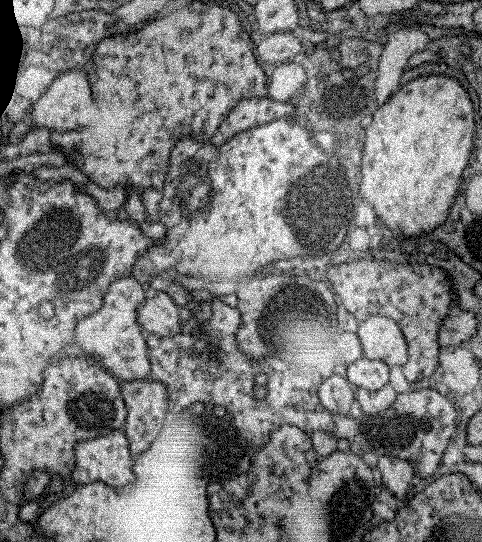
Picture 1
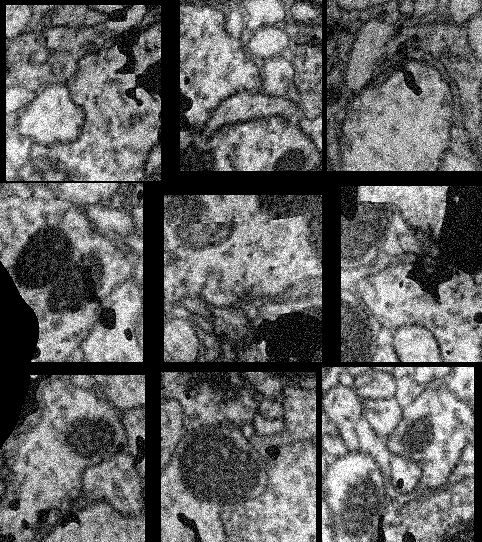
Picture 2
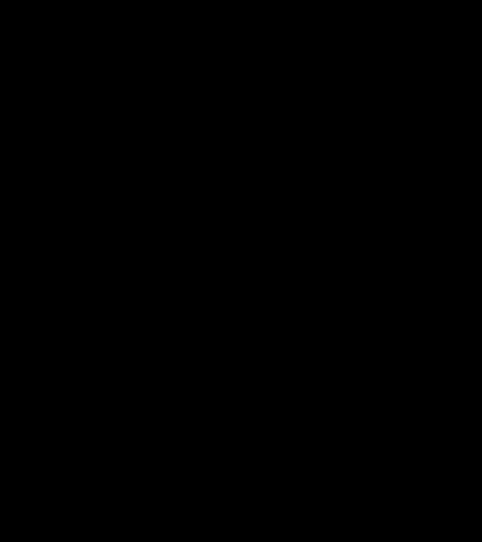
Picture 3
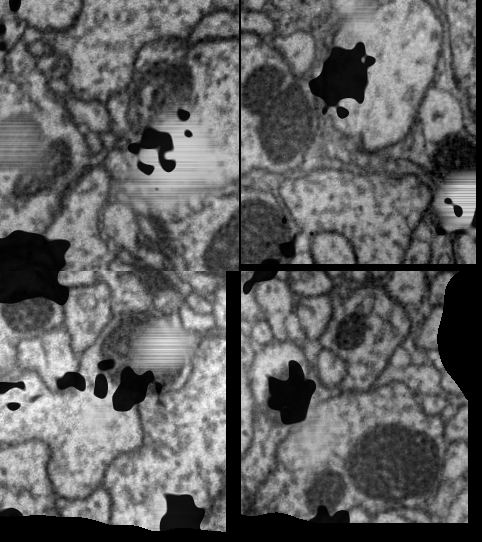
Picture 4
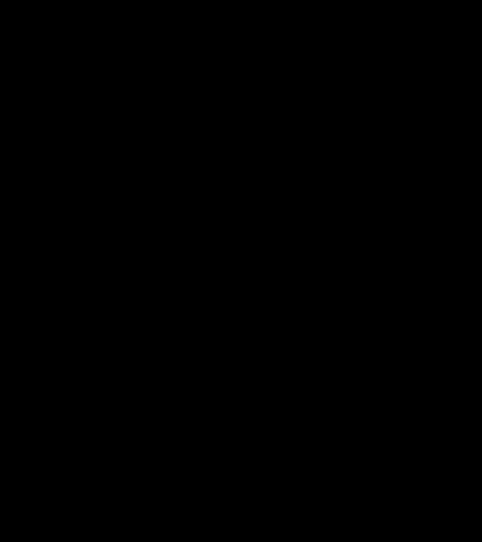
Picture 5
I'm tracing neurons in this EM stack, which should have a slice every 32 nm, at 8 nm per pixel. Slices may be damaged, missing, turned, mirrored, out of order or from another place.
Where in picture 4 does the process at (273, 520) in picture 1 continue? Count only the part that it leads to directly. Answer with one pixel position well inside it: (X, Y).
(197, 442)

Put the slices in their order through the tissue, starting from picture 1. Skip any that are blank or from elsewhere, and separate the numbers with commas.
1, 2, 4

